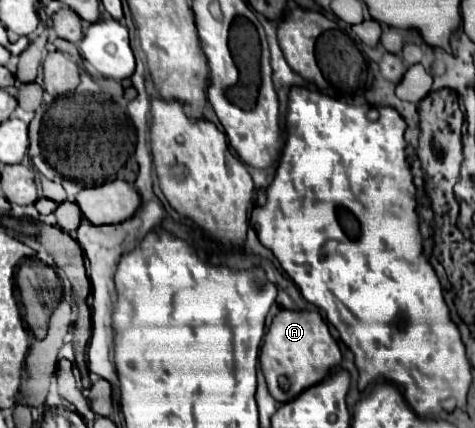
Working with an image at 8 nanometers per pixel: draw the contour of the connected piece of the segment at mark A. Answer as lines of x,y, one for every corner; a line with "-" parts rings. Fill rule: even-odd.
280,309
274,315
274,319
266,331
266,337
264,337
264,345
262,345
262,353
260,353
260,367
266,377
270,395
276,401
286,403
286,401
294,399
304,389
322,381
330,371
334,371
340,365
340,361
342,361
340,347
338,347
336,339
332,337
330,327
326,325
326,321
322,319
320,313
-
282,375
288,377
288,381
290,381
290,387
286,391
278,383
278,379

